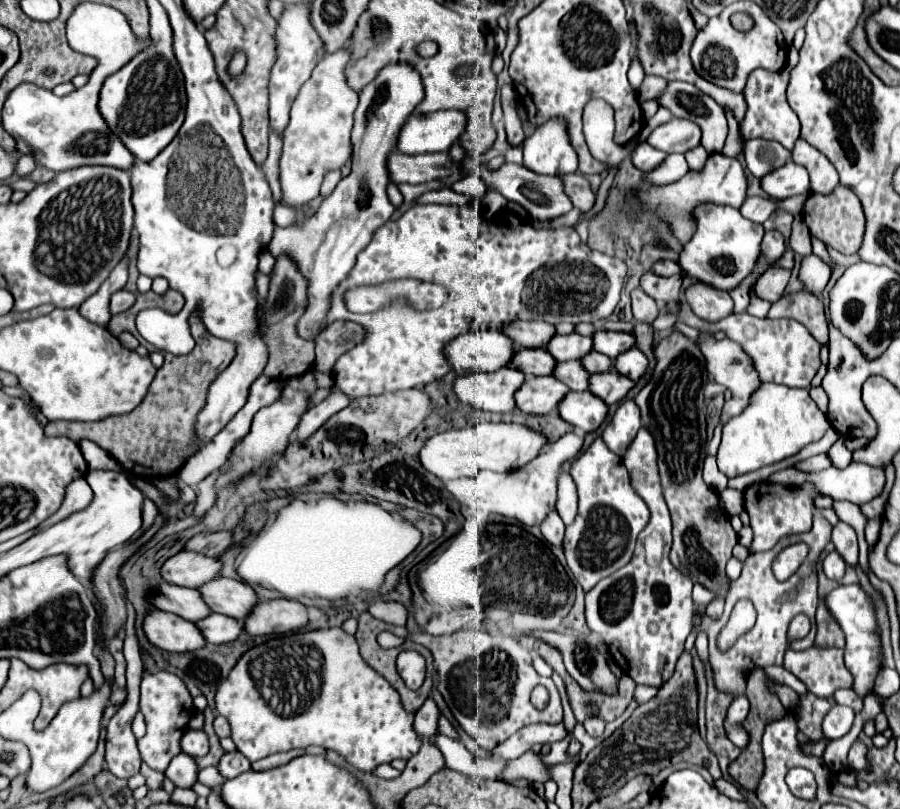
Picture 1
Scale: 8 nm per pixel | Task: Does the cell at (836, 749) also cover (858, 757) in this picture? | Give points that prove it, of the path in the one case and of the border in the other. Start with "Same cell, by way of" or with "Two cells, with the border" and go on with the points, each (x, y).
Two cells, with the border (850, 770), (850, 766), (848, 763), (848, 753), (851, 749), (851, 746), (853, 746), (853, 744), (858, 740)

